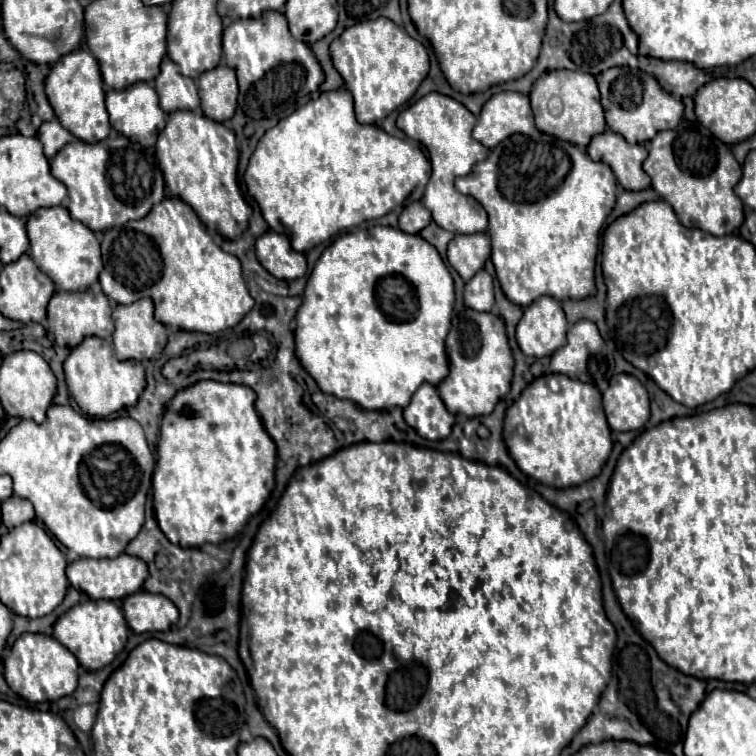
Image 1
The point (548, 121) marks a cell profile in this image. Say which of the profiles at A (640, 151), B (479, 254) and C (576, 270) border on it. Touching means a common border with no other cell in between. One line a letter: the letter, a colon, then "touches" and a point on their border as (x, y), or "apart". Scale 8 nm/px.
A: touches (593, 137)
B: apart
C: touches (560, 138)

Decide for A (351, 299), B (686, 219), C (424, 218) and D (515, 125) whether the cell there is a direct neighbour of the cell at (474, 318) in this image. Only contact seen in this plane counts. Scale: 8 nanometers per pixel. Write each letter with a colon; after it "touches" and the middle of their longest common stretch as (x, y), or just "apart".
A: touches (445, 350)
B: apart
C: apart
D: apart

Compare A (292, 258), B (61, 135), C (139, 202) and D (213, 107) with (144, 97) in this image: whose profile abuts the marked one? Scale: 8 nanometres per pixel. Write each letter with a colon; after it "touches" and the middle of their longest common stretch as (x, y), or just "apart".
A: apart
B: apart
C: touches (132, 140)
D: apart

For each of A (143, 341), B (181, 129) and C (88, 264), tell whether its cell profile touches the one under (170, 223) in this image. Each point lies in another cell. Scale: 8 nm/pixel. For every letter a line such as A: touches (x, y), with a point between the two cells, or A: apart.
A: touches (153, 306)
B: touches (193, 210)
C: touches (101, 257)

